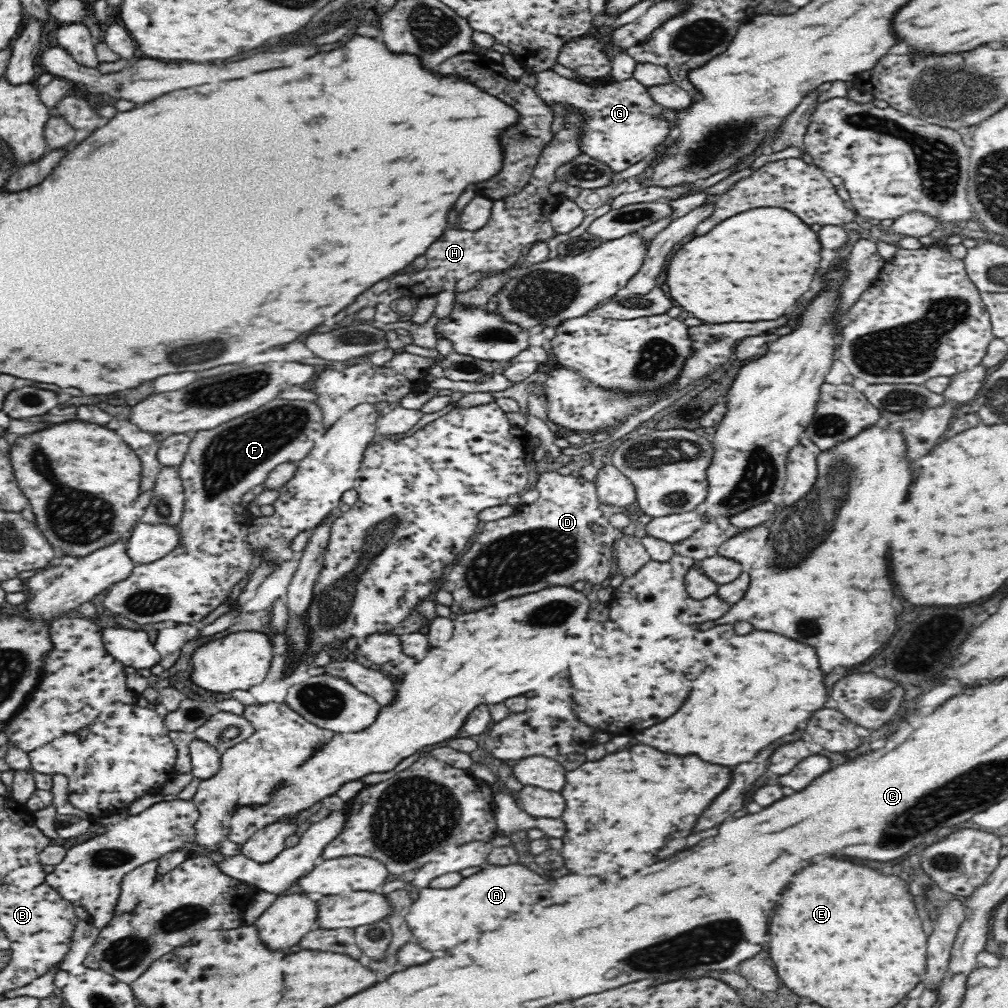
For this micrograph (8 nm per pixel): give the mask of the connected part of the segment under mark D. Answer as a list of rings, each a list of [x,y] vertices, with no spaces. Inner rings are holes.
[[[558,471],[544,472],[540,474],[537,481],[536,489],[540,493],[540,498],[536,502],[530,505],[519,505],[512,516],[484,522],[480,534],[476,534],[476,538],[473,537],[468,551],[452,564],[450,572],[445,572],[441,590],[450,592],[456,604],[464,612],[476,612],[476,610],[482,610],[484,606],[492,606],[494,602],[538,592],[542,588],[556,586],[556,584],[571,586],[576,580],[584,580],[589,586],[601,583],[610,576],[612,564],[614,564],[612,546],[616,536],[621,532],[610,523],[610,517],[616,513],[624,513],[628,516],[626,507],[602,504],[598,499],[595,482],[588,482],[581,475],[575,477],[562,475]],[[590,522],[604,526],[604,534],[594,534],[588,528]]]

